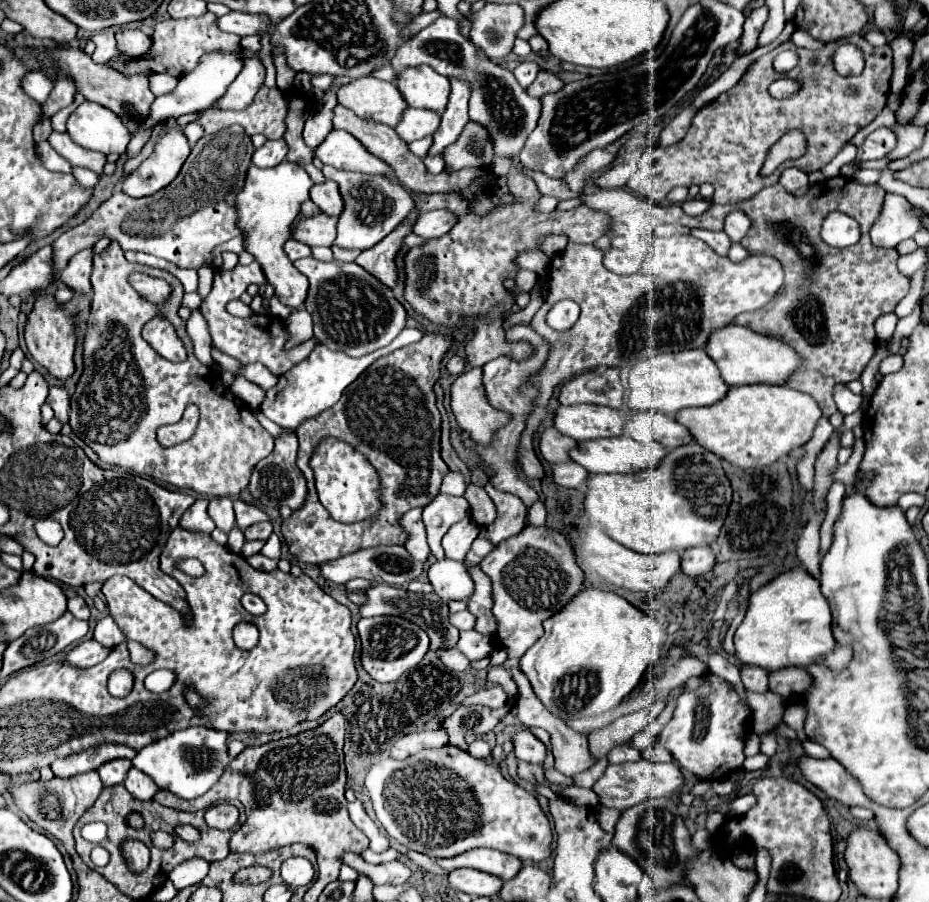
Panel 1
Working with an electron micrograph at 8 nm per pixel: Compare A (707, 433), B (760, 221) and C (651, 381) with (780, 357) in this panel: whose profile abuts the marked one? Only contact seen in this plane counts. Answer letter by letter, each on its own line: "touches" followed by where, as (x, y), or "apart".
A: touches (758, 383)
B: touches (778, 339)
C: touches (717, 367)

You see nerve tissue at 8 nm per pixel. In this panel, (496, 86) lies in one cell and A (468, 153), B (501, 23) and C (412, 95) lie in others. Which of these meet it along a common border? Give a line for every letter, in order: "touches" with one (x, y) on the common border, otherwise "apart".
A: touches (488, 135)
B: touches (473, 42)
C: touches (431, 68)

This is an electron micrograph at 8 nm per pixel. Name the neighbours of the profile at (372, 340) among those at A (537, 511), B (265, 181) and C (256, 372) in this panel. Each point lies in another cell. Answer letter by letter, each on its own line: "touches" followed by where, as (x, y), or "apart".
A: apart
B: touches (307, 278)
C: apart

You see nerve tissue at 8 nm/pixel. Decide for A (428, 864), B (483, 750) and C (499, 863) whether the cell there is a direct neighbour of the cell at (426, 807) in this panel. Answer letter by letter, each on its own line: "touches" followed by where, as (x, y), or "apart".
A: touches (420, 852)
B: touches (473, 756)
C: touches (483, 847)

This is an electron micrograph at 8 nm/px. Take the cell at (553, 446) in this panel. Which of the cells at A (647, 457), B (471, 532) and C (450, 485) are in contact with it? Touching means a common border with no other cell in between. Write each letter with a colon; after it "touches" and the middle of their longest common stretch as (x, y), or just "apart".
A: touches (572, 449)
B: apart
C: apart

